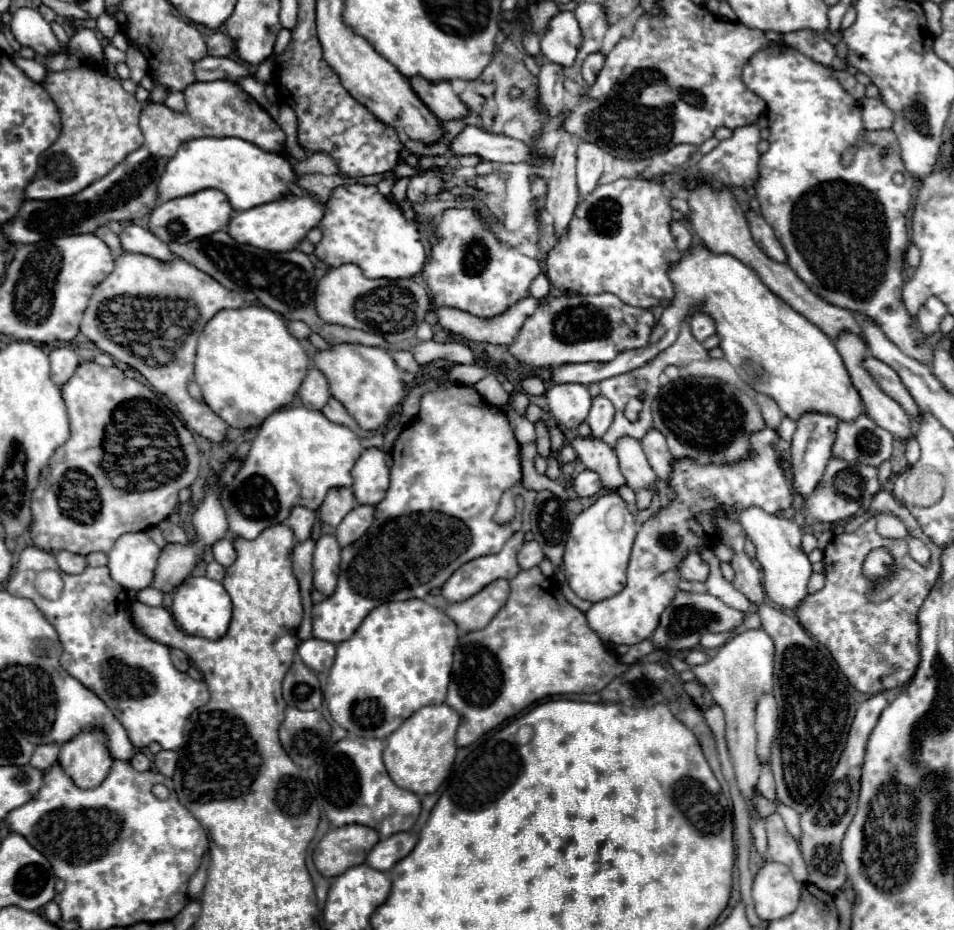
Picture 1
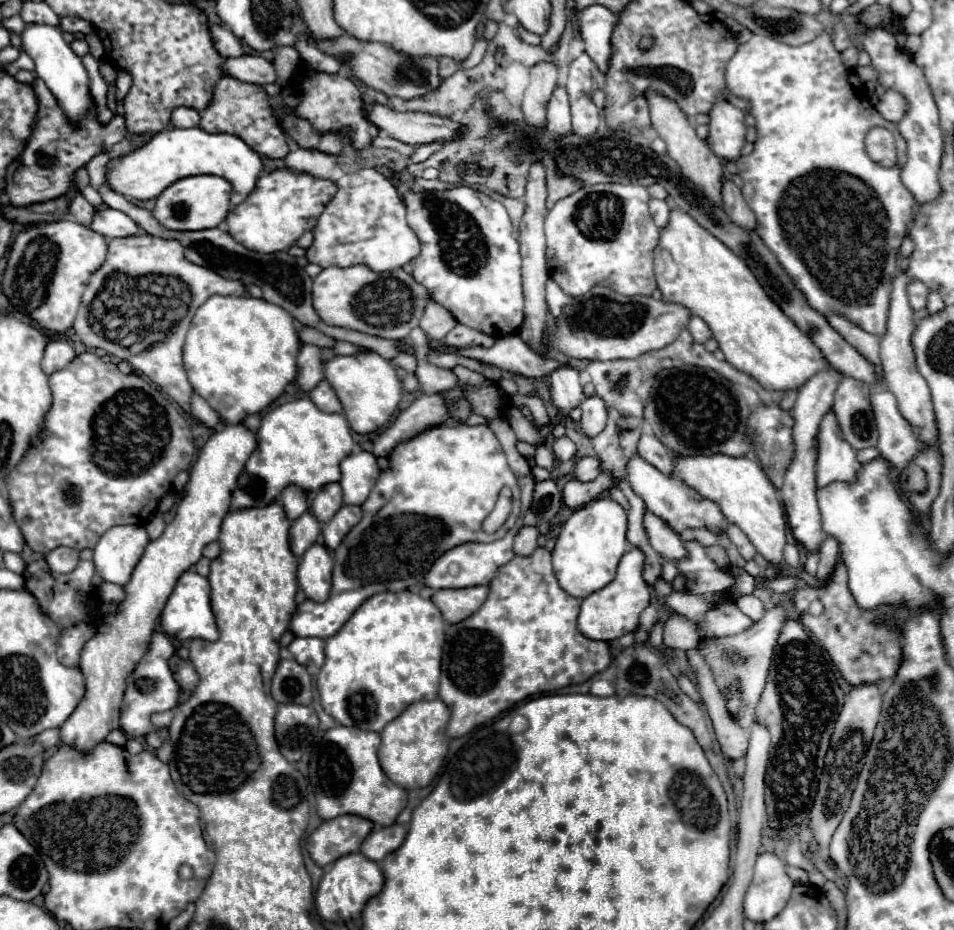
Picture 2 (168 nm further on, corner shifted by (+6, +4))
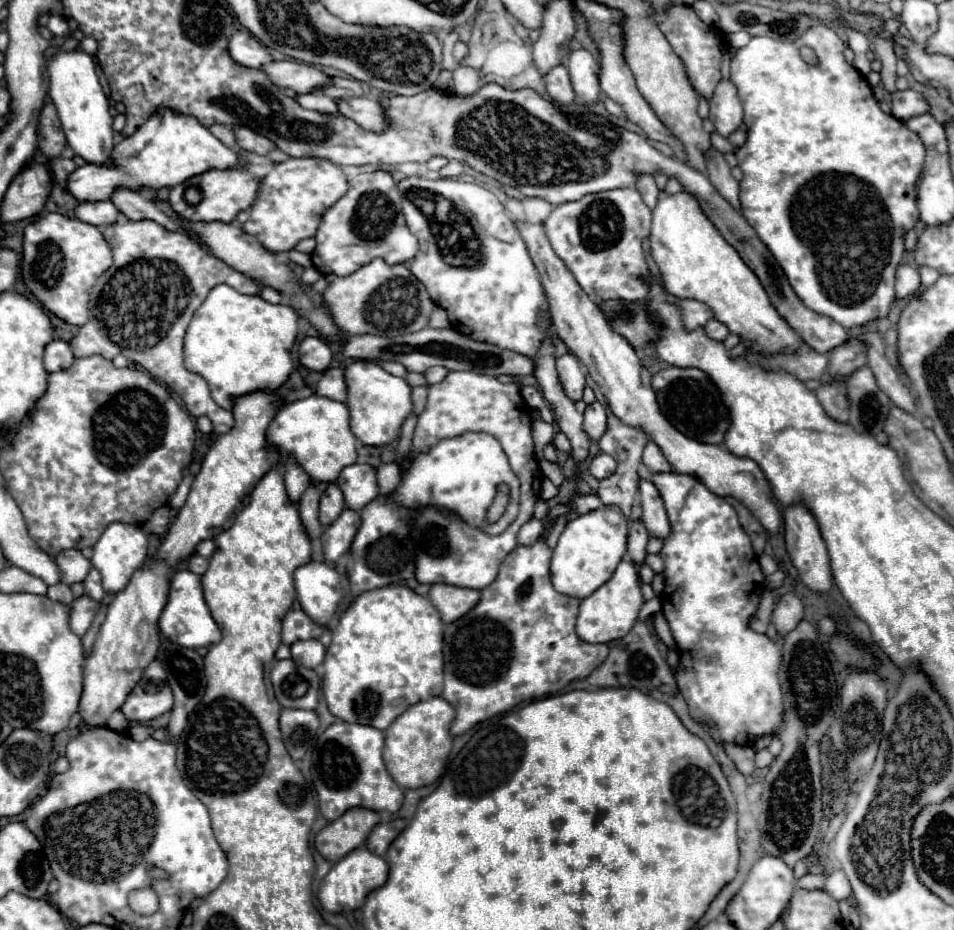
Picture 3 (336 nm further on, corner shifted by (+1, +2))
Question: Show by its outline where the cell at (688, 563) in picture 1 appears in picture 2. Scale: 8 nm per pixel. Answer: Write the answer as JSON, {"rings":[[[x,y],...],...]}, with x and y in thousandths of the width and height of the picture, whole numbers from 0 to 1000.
{"rings":[[[677,551],[677,572],[681,578],[683,589],[698,602],[702,604],[711,604],[711,602],[719,602],[721,594],[717,583],[713,581],[713,576],[690,555]]]}

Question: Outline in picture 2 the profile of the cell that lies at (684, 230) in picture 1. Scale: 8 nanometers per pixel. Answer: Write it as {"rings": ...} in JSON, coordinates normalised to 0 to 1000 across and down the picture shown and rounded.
{"rings":[[[681,215],[681,230],[688,239],[690,245],[698,245],[700,243],[700,234],[702,234],[702,224],[696,215]]]}

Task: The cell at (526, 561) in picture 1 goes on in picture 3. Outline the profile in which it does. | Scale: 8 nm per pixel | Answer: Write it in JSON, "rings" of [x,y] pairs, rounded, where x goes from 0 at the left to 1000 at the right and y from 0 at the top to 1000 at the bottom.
{"rings":[[[557,557],[555,561],[550,561],[542,574],[542,585],[546,587],[557,587],[561,585],[561,581],[567,576],[569,572],[569,561],[563,557]]]}

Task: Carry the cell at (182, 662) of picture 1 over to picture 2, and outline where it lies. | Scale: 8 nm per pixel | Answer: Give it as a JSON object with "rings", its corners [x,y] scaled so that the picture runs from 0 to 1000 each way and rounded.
{"rings":[[[182,703],[182,705],[178,708],[178,720],[180,720],[184,733],[191,738],[191,742],[201,744],[201,742],[205,740],[205,735],[208,735],[208,725],[205,725],[205,720],[203,720],[203,716],[201,716],[199,710],[191,710],[191,708],[187,708],[187,705]]]}

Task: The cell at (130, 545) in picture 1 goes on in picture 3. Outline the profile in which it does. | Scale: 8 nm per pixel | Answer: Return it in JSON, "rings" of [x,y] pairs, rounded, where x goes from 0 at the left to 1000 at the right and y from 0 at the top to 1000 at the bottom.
{"rings":[[[118,561],[110,568],[106,578],[97,587],[95,606],[104,613],[108,622],[108,634],[114,639],[123,639],[135,628],[142,613],[146,613],[152,606],[152,598],[154,598],[154,576],[148,572],[148,568],[137,566],[137,563]]]}

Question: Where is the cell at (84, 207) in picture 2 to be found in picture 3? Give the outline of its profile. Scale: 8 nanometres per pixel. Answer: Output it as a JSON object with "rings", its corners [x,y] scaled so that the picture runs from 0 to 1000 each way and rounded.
{"rings":[[[58,170],[56,174],[53,174],[53,183],[56,183],[56,189],[58,189],[58,194],[60,194],[60,198],[68,204],[68,200],[70,200],[70,189],[79,183],[81,178],[79,178],[79,174],[77,172],[72,172],[72,170]]]}

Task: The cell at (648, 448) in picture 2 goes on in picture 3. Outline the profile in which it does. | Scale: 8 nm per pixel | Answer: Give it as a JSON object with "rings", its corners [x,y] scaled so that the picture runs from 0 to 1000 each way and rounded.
{"rings":[[[678,475],[676,484],[674,484],[674,499],[680,503],[682,510],[703,508],[703,499],[701,499],[699,492],[691,486],[691,480],[689,480],[687,475]]]}

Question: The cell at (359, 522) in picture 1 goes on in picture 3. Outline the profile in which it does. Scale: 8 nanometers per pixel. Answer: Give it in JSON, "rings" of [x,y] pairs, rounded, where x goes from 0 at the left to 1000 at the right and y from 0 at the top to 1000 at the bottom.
{"rings":[[[362,546],[357,555],[347,566],[343,566],[343,570],[336,574],[336,585],[343,606],[351,606],[351,602],[366,591],[376,570],[376,563],[378,563],[376,551]]]}

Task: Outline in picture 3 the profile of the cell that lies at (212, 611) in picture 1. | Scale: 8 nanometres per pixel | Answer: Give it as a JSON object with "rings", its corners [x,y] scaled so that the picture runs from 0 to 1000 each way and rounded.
{"rings":[[[188,611],[181,615],[177,624],[177,643],[175,649],[167,662],[167,677],[169,682],[179,688],[181,692],[194,695],[194,697],[213,697],[227,692],[232,688],[232,677],[225,671],[215,643],[213,643],[213,632],[211,632],[211,622],[196,611]]]}

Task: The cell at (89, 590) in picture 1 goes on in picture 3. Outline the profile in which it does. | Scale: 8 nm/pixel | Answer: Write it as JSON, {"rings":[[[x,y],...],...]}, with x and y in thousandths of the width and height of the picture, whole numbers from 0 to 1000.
{"rings":[[[160,710],[152,718],[146,735],[133,748],[127,766],[139,776],[156,776],[169,770],[167,766],[177,766],[181,748],[173,729],[175,725],[171,723],[171,716],[167,710]]]}

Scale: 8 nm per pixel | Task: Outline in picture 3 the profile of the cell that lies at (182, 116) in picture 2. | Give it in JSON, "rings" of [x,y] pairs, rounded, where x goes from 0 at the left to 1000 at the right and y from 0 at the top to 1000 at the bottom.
{"rings":[[[225,133],[225,135],[219,138],[219,142],[221,142],[223,146],[227,146],[227,148],[230,148],[234,155],[238,155],[240,159],[246,159],[246,157],[248,157],[248,146],[246,146],[246,142],[244,142],[240,135]]]}

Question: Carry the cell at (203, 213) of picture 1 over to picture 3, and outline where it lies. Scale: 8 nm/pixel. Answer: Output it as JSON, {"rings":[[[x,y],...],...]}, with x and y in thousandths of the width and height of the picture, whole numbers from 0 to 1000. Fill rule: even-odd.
{"rings":[[[251,178],[251,181],[238,181],[238,183],[217,183],[209,189],[198,191],[192,198],[186,198],[177,206],[177,222],[179,226],[200,239],[242,239],[253,226],[263,224],[271,206],[271,194],[265,189],[261,178]],[[198,202],[204,202],[211,209],[211,215],[206,219],[200,219],[194,209]]]}

